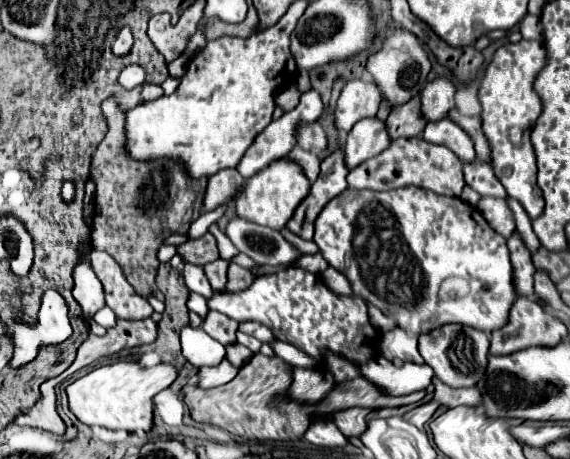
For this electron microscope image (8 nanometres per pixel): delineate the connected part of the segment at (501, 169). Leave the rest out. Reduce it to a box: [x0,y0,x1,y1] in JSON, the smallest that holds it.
[479,39,547,219]

